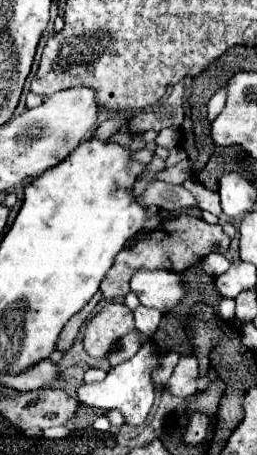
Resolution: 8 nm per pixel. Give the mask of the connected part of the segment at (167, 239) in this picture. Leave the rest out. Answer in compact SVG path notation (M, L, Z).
M182 215L170 223L176 223L176 227L170 227L170 225L168 225L168 229L158 227L156 231L142 235L132 247L126 247L116 255L110 271L104 275L104 281L100 285L100 289L104 293L104 301L124 299L126 293L130 293L128 281L130 281L130 275L134 273L134 269L184 271L186 267L198 263L202 257L212 253L214 245L220 245L220 249L218 249L220 253L226 253L226 249L230 245L230 237L222 231L220 225L208 225L206 221L188 217L188 215Z

